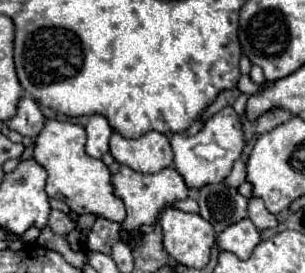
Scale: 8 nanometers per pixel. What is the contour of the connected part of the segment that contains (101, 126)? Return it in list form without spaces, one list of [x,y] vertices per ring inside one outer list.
[[[92,115],[86,125],[86,133],[88,133],[86,153],[90,157],[100,159],[104,153],[108,153],[108,141],[112,135],[112,127],[104,115]]]

